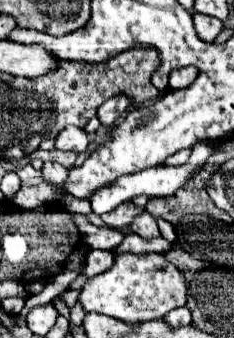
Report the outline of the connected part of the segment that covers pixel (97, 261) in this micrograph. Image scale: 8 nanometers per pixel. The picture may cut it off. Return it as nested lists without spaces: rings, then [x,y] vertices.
[[[90,250],[88,262],[86,262],[86,268],[84,268],[84,274],[92,278],[96,274],[106,272],[112,264],[114,264],[114,256],[112,256],[110,250]]]

